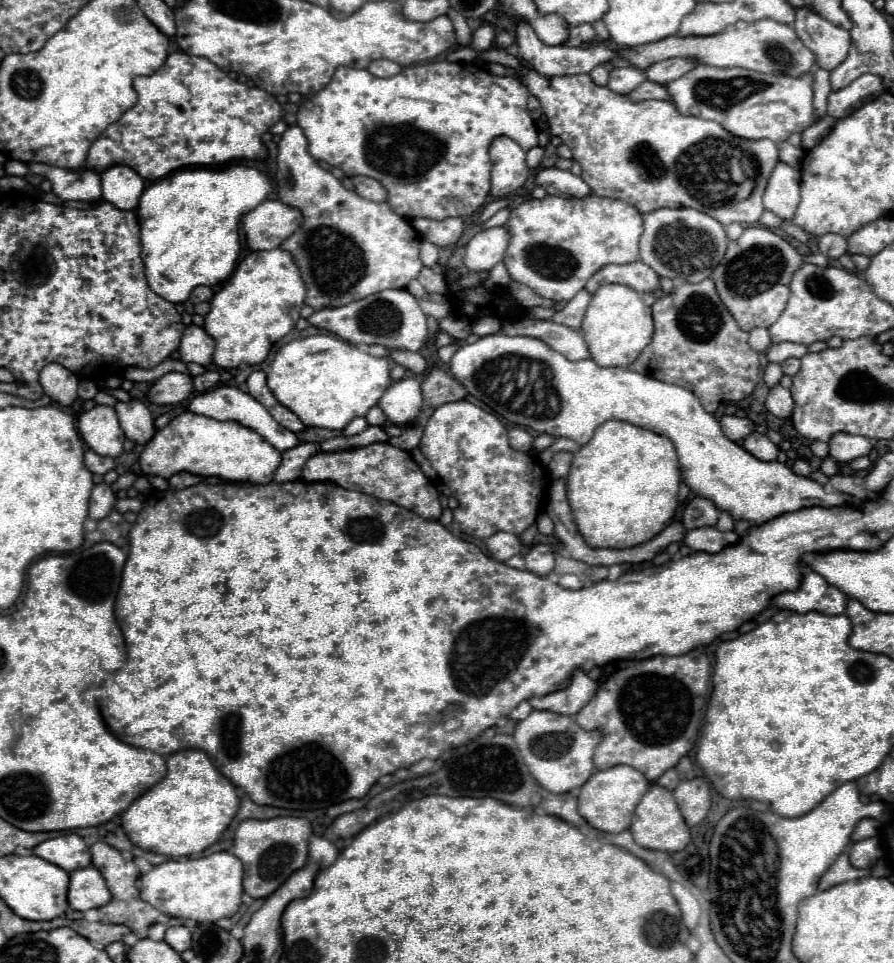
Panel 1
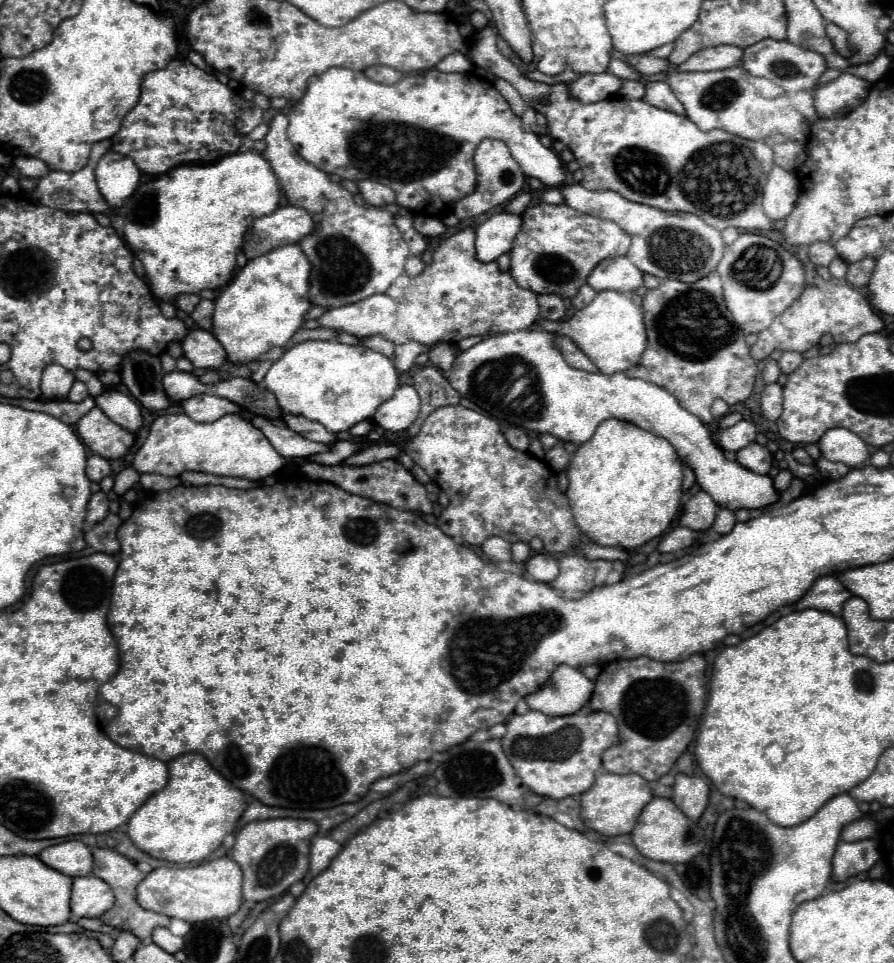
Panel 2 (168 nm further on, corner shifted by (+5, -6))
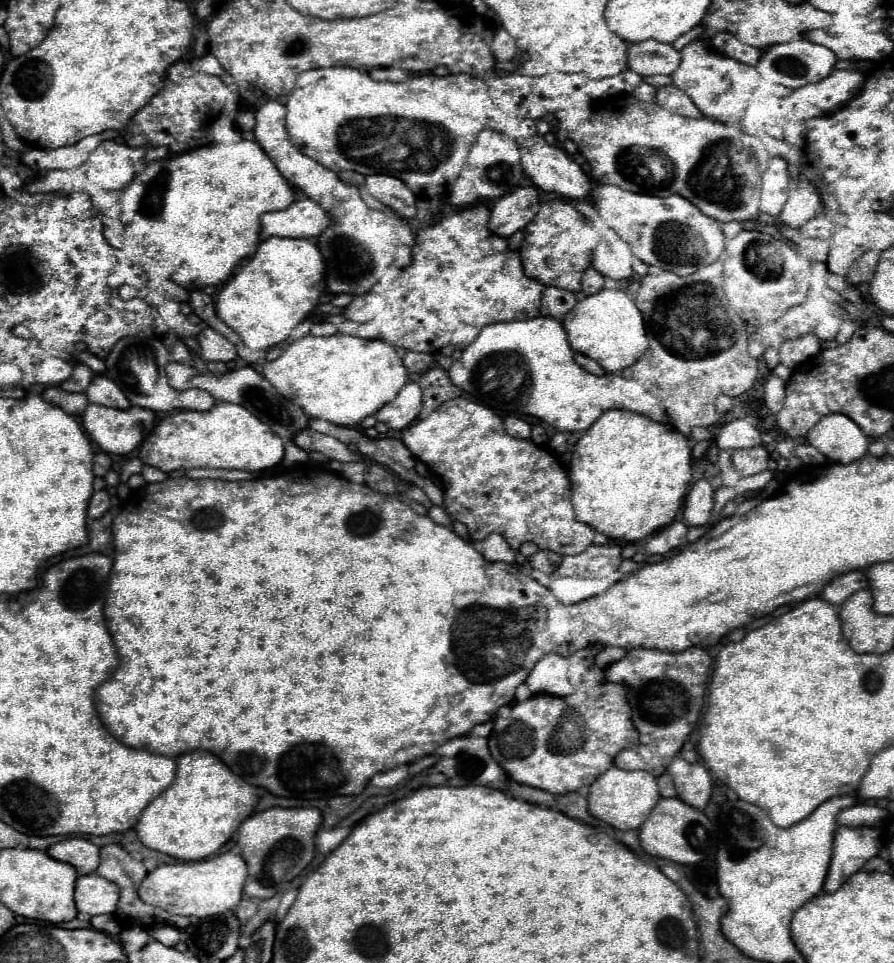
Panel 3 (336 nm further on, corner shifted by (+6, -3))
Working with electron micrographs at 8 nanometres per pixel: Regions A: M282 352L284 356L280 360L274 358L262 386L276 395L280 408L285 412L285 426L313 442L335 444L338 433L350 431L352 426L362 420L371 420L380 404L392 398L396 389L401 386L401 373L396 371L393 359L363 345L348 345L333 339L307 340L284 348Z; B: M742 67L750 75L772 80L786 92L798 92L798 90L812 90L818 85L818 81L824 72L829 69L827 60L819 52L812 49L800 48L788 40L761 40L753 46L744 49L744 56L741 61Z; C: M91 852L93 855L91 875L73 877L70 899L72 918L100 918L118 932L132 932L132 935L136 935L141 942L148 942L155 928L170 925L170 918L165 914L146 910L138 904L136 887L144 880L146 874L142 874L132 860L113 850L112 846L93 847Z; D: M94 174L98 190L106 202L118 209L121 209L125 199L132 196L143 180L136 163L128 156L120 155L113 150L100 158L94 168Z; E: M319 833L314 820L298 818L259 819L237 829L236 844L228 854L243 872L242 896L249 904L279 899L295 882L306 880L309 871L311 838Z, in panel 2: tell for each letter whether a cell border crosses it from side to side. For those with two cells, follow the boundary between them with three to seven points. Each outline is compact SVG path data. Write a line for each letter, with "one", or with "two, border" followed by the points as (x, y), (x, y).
A: two, border (285, 414), (303, 415), (317, 421), (327, 430), (336, 434)
B: one
C: two, border (91, 875), (93, 874), (103, 879), (111, 888), (114, 896), (114, 903), (99, 917)
D: one
E: one

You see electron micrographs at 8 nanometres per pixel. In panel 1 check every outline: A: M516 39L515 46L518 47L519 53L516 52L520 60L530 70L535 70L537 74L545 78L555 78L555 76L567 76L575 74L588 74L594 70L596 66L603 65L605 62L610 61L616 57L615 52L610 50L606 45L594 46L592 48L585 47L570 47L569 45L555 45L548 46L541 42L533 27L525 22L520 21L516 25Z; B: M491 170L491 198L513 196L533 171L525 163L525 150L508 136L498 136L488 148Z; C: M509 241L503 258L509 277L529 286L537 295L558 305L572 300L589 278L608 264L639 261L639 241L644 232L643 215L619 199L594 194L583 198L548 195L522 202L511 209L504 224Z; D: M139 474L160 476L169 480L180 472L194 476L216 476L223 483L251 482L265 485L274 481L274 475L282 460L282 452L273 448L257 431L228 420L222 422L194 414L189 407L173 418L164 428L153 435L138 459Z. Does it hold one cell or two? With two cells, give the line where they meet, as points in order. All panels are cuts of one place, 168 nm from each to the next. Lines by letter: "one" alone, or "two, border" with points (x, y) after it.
A: one
B: one
C: one
D: one

